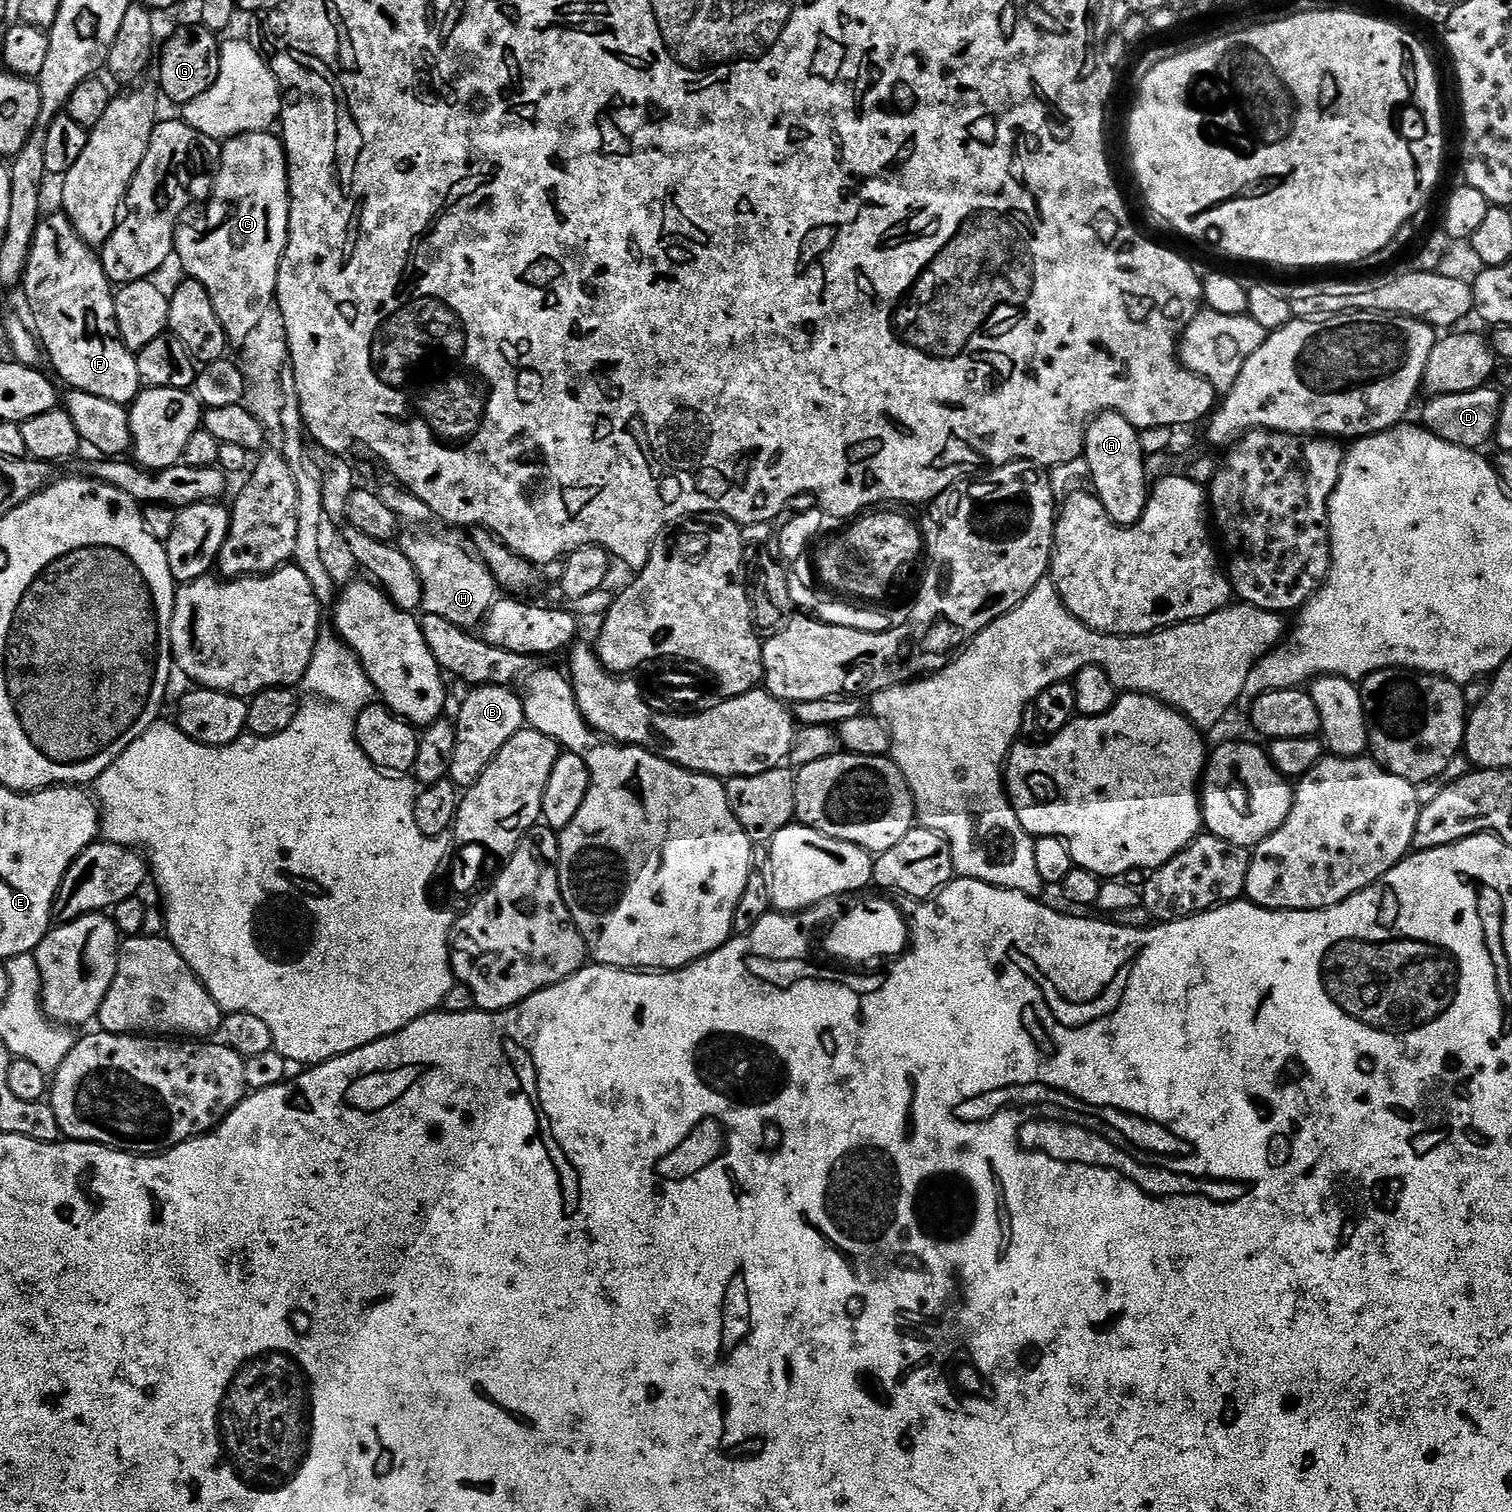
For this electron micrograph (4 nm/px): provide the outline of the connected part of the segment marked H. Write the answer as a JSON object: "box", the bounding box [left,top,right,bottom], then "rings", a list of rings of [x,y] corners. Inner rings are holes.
{"box":[398,532,498,629],"rings":[[[403,532],[399,533],[398,546],[402,554],[414,562],[414,570],[418,570],[418,578],[422,578],[421,609],[438,614],[438,618],[446,618],[446,622],[454,622],[454,626],[479,629],[498,599],[496,579],[484,561],[452,540],[431,536],[428,532]]]}

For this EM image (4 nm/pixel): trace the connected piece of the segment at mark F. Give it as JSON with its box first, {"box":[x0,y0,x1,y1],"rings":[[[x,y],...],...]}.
{"box":[23,210,142,405],"rings":[[[56,210],[53,216],[45,215],[41,219],[26,262],[23,288],[24,296],[28,299],[28,308],[32,311],[31,323],[46,353],[47,363],[52,363],[51,371],[61,381],[64,379],[69,389],[77,388],[86,394],[106,398],[110,402],[131,405],[141,392],[142,385],[138,378],[136,357],[122,342],[116,325],[114,285],[104,273],[99,255],[81,238],[78,230],[74,230],[63,211]]]}

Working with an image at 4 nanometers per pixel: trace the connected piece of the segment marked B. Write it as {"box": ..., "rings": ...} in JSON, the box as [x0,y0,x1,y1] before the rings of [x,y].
{"box":[450,684,525,790],"rings":[[[482,684],[471,689],[472,692],[460,704],[460,709],[454,715],[456,726],[456,741],[454,742],[454,758],[450,779],[457,788],[467,790],[482,778],[486,766],[496,760],[496,756],[525,727],[524,702],[519,691],[511,687],[490,686]]]}

